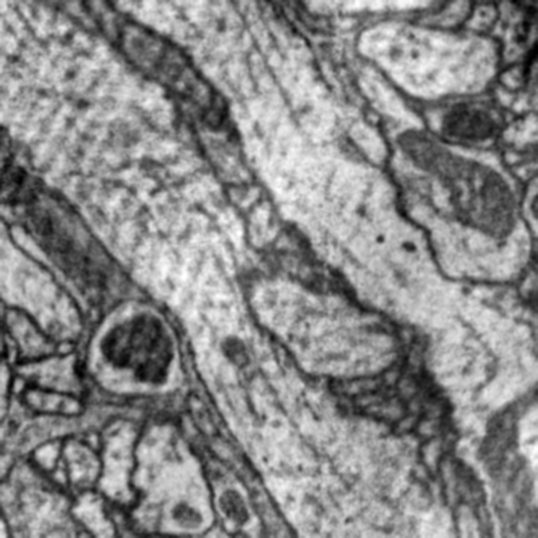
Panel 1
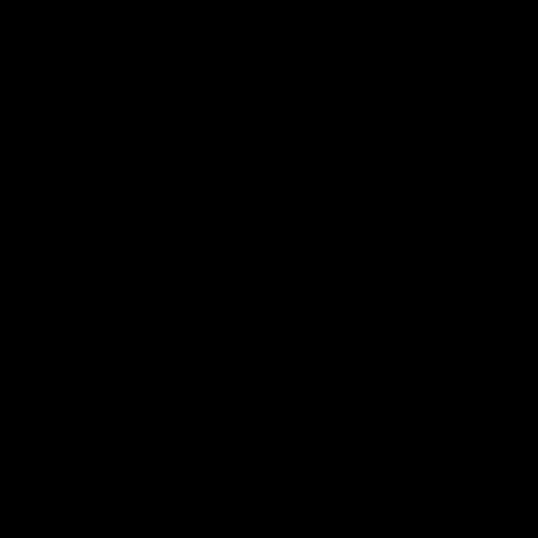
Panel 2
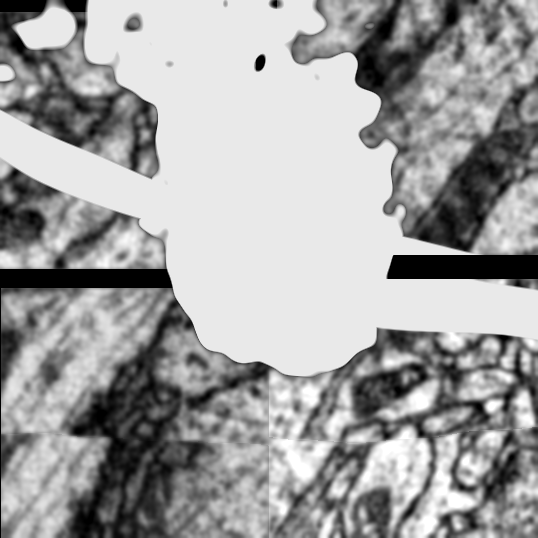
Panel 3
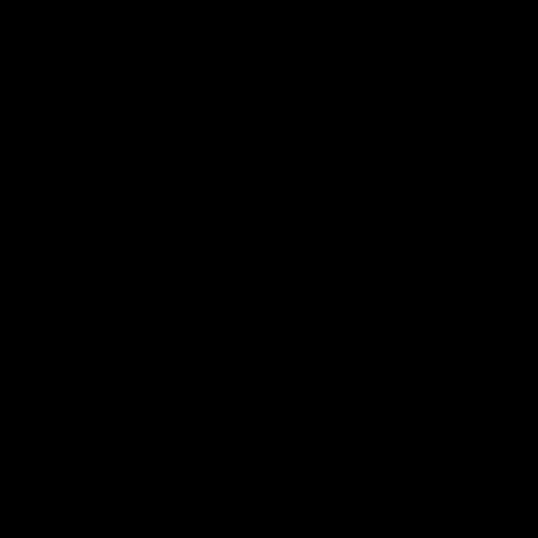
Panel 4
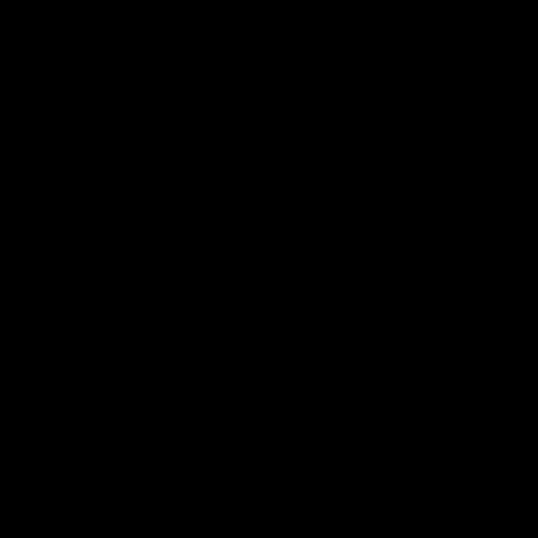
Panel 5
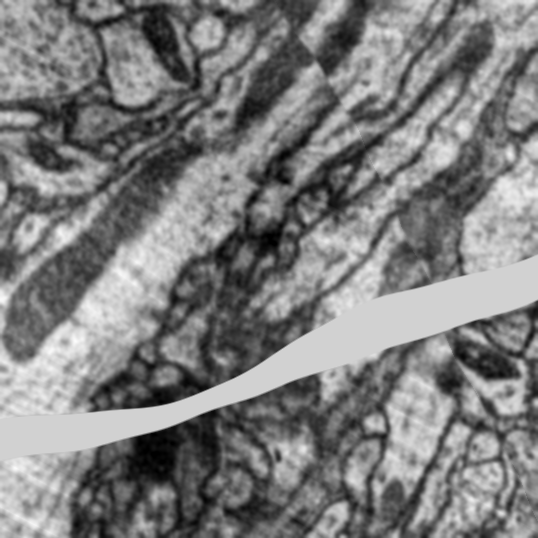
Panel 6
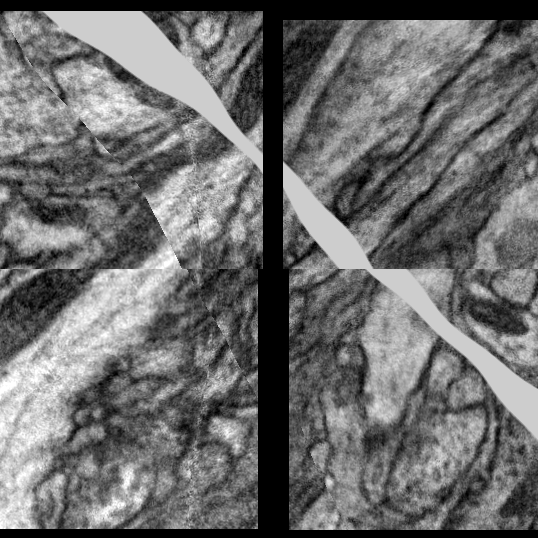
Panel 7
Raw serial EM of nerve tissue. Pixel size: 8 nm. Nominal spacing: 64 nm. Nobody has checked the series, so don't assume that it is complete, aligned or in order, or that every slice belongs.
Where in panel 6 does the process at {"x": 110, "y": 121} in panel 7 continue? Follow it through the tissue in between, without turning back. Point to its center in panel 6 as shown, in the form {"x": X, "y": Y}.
{"x": 148, "y": 54}

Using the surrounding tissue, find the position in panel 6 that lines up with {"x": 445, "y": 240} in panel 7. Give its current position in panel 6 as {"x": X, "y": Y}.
{"x": 432, "y": 217}

